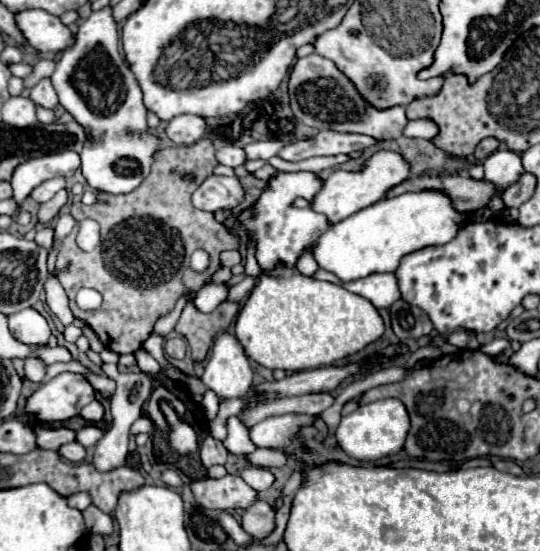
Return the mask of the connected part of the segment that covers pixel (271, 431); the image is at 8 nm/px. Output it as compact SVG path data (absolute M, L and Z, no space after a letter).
M275 416L255 424L249 430L249 438L255 446L271 446L271 448L287 448L293 442L293 436L307 424L311 424L313 416Z

